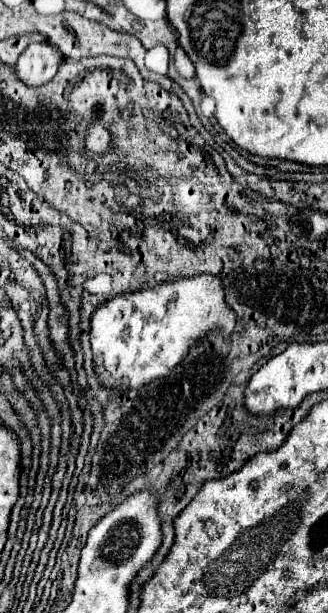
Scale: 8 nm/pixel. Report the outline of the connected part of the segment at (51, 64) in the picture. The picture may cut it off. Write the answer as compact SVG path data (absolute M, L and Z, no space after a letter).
M32 43L20 55L16 63L16 73L26 85L38 87L48 83L56 75L60 63L62 63L62 55L56 45Z

